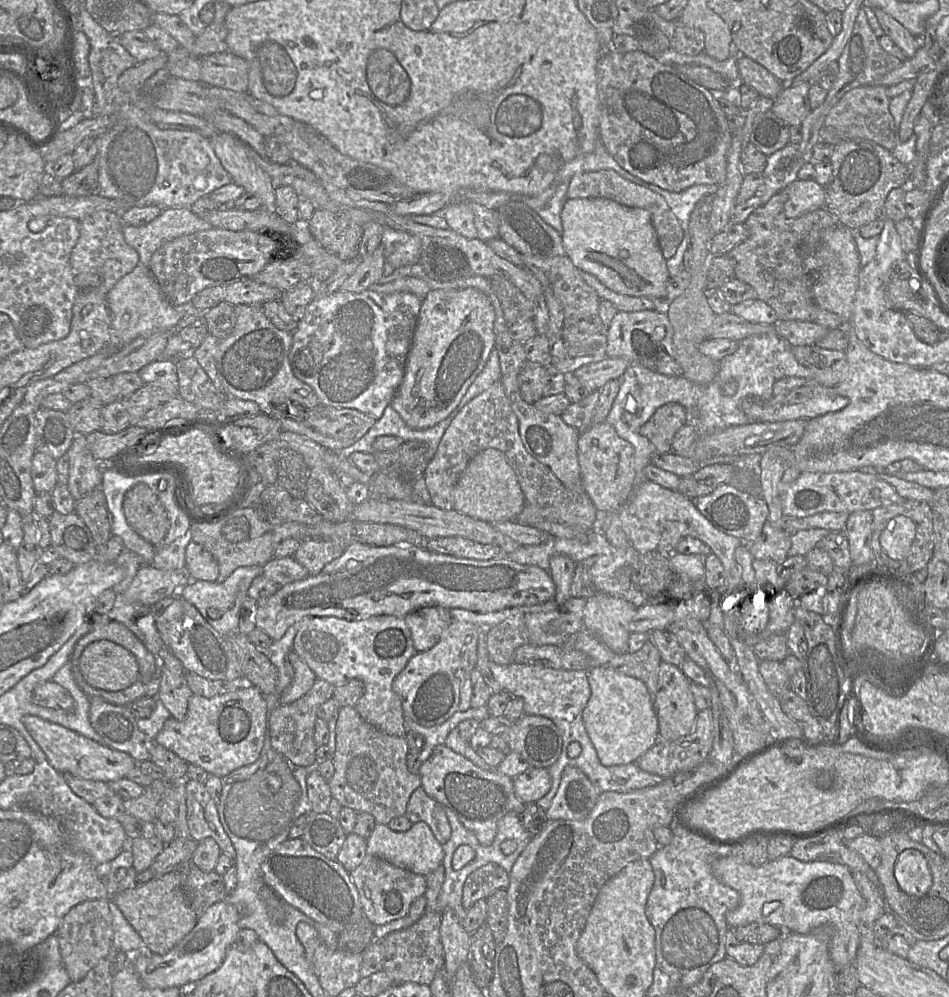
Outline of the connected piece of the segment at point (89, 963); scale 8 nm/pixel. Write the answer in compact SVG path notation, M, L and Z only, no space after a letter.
M86 900L77 904L64 916L56 934L63 965L70 981L82 980L109 953L114 934L109 900Z

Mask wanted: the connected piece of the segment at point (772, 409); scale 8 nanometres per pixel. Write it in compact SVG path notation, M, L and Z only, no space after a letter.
M808 381L799 388L793 389L784 395L772 396L768 400L747 396L741 401L740 408L751 422L782 422L815 418L839 411L848 404L849 399L836 393L834 387L827 387L814 381Z

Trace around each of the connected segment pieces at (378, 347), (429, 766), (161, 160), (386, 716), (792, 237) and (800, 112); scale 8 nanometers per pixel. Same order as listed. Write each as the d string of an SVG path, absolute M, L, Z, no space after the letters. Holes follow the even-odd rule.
M370 289L314 297L292 333L289 363L293 374L314 390L320 405L355 409L379 420L403 380L420 306L414 294L381 294ZM313 339L323 345L322 359L309 373L297 371L295 356Z
M438 745L420 767L421 786L428 796L450 808L462 825L473 832L480 844L492 844L498 821L508 812L520 814L525 803L514 793L513 778L497 769L484 770L447 746Z
M82 4L78 15L78 30L83 31L90 42L88 57L91 69L90 85L95 95L93 115L114 116L113 127L96 138L99 169L96 194L106 198L120 199L131 206L156 205L163 208L155 219L144 226L123 226L124 239L129 246L137 251L139 264L148 266L153 254L166 242L180 236L213 228L210 223L195 214L190 206L201 197L209 196L214 190L233 182L233 180L217 158L209 138L194 131L157 127L149 118L149 108L154 106L154 96L140 95L136 99L131 99L128 93L123 92L118 87L117 81L120 75L138 62L113 34L106 31L91 17Z
M378 615L365 620L348 621L337 617L305 617L298 624L293 651L316 677L334 686L352 679L361 680L365 692L357 701L355 710L366 722L383 733L405 736L402 702L393 691L392 683L417 651L404 618Z
M786 191L772 196L744 222L748 238L732 249L729 255L735 262L735 278L754 288L758 299L771 306L779 320L798 320L823 325L829 329L842 327L842 319L819 307L812 294L813 280L804 267L804 257L813 255L821 232L842 225L826 208L819 208L798 218L788 218L784 211Z
M810 82L787 85L773 100L771 111L789 126L800 126L812 111L808 92Z

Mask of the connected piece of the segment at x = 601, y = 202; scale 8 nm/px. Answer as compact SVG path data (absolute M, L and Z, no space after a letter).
M568 199L561 211L561 222L566 256L579 270L595 276L617 293L652 298L665 310L667 303L664 300L670 275L648 210L623 206L610 199Z

